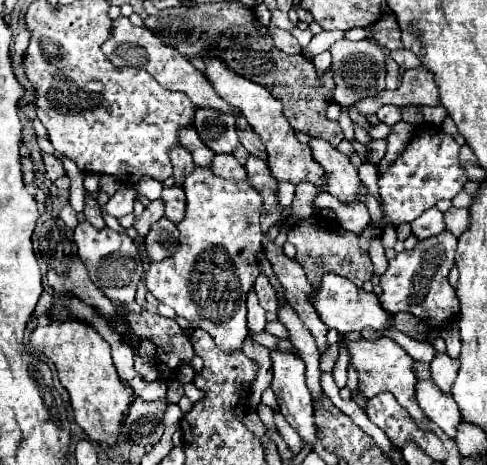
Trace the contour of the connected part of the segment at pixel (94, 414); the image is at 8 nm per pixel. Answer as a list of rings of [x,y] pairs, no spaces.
[[[68,320],[38,326],[30,336],[30,346],[32,352],[42,352],[56,366],[60,384],[70,394],[76,424],[86,432],[90,440],[114,448],[122,420],[134,396],[132,390],[122,386],[118,378],[108,342],[92,326]]]

